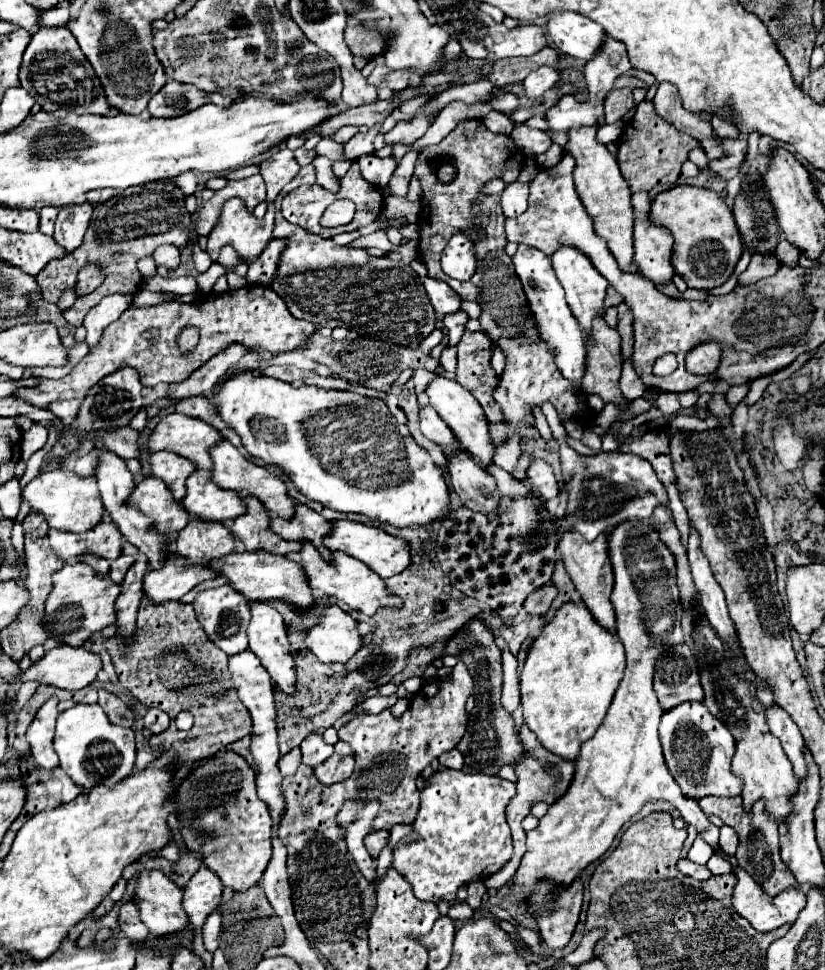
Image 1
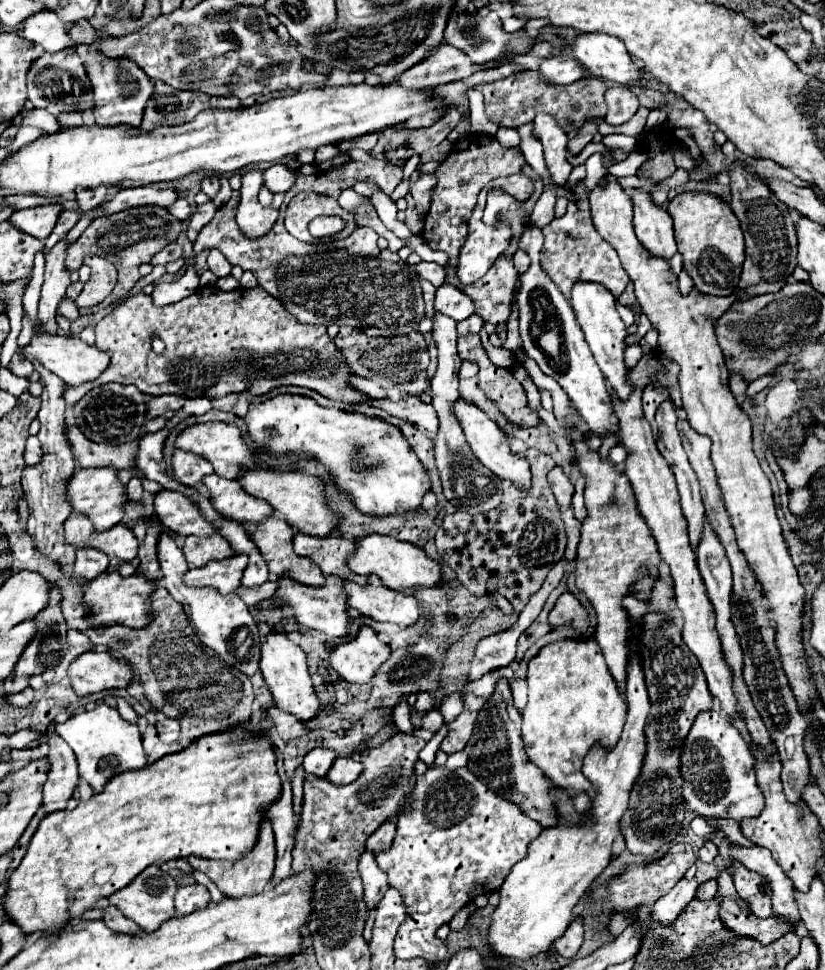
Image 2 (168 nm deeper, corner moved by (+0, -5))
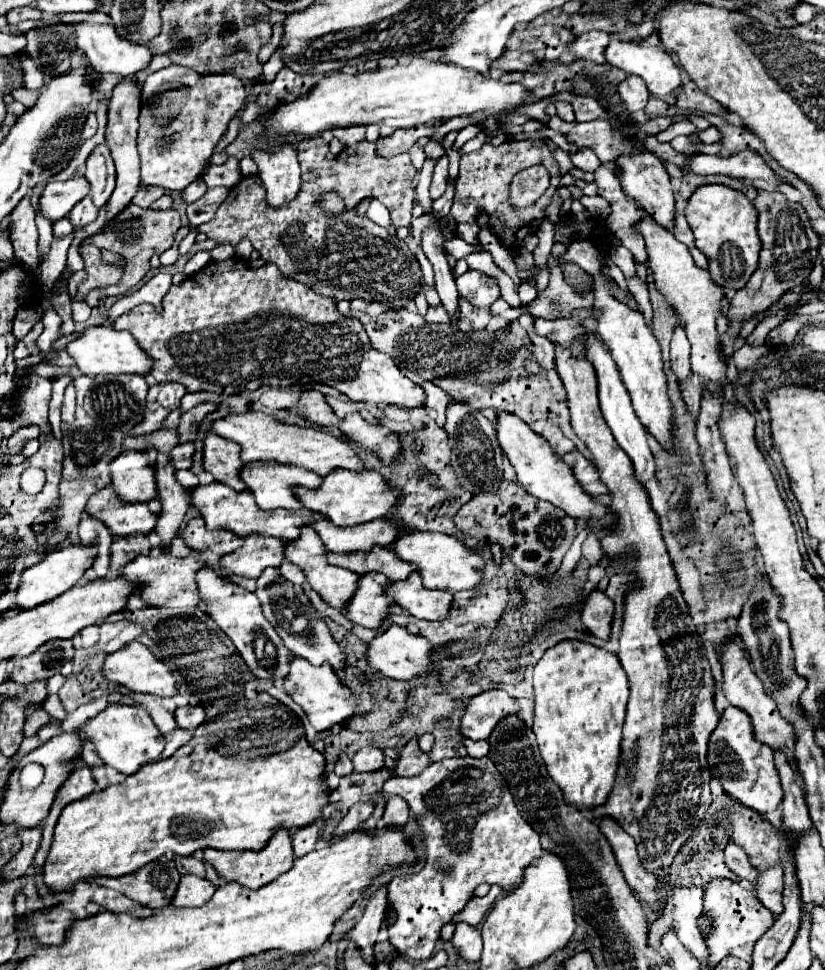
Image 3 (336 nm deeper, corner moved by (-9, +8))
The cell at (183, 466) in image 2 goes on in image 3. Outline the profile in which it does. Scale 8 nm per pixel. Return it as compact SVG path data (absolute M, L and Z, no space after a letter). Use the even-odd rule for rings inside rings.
M213 432L205 438L205 452L203 452L203 466L207 472L213 474L215 480L231 486L233 490L247 490L247 486L241 482L239 474L243 470L241 460L241 446L233 440L221 438Z

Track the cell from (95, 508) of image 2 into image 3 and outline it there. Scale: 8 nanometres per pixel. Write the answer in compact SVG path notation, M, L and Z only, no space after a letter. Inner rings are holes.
M125 450L119 458L115 458L109 464L109 470L111 470L111 476L113 476L111 486L115 488L119 498L123 498L127 502L149 502L149 500L157 498L155 468L153 468L153 462L149 460L145 450Z

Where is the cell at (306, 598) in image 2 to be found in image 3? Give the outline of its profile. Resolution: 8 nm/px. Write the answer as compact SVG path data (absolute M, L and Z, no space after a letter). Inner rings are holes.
M363 574L359 580L359 590L355 592L355 598L351 598L345 616L359 626L379 628L389 616L389 608L395 604L395 600L385 596L389 584L391 582L383 574Z

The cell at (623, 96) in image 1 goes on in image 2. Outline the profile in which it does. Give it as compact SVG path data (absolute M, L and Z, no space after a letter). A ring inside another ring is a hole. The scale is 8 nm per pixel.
M610 87L604 97L606 97L606 105L608 105L608 113L606 113L604 121L610 125L626 123L640 107L638 97L630 91L630 87Z

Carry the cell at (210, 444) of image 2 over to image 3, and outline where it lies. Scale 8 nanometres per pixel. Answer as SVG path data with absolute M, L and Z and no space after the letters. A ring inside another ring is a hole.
M245 412L245 414L229 414L227 418L221 418L213 422L211 432L235 440L241 444L241 458L243 462L279 462L279 464L295 464L303 466L307 470L315 470L321 476L327 476L329 472L341 468L351 472L365 470L363 460L357 456L357 452L343 442L341 438L335 438L329 432L321 432L317 428L305 428L305 426L291 426L283 424L277 418L263 414L263 412Z

